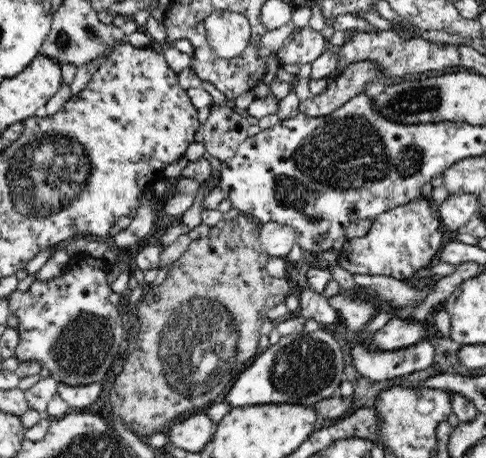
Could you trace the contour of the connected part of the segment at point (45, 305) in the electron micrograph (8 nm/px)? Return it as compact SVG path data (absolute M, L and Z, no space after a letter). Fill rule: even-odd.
M88 254L74 255L66 264L67 271L51 279L33 281L25 292L12 291L7 296L9 308L18 315L19 343L17 360L39 360L52 376L64 384L80 386L102 382L119 349L127 347L126 329L122 327L117 307L110 303L112 289L106 280L110 263L106 258L94 259Z

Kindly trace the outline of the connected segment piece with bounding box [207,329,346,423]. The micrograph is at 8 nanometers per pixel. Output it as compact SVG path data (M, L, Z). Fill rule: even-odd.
M322 329L281 336L276 344L258 352L254 362L244 368L234 384L230 385L230 392L224 396L224 400L207 408L208 416L218 423L232 408L270 403L301 404L314 408L320 400L331 398L334 390L346 378L344 351L340 346L341 342Z

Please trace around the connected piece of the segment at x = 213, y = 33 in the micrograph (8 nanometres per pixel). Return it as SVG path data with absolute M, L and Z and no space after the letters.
M226 10L210 14L205 29L209 45L218 56L227 59L238 56L248 46L252 33L243 15Z

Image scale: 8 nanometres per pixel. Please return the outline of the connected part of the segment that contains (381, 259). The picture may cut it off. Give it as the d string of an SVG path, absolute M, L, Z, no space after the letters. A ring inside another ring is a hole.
M410 200L404 206L382 212L373 221L370 232L361 237L347 238L339 250L338 264L351 274L391 276L404 281L435 261L444 231L431 200Z

